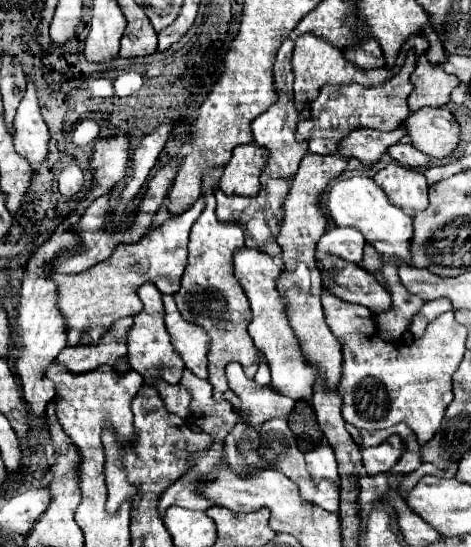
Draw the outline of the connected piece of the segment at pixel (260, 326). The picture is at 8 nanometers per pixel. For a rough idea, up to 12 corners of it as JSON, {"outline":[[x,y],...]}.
{"outline":[[241,247],[235,277],[275,393],[311,403],[321,369],[307,365],[277,291],[283,263]]}

